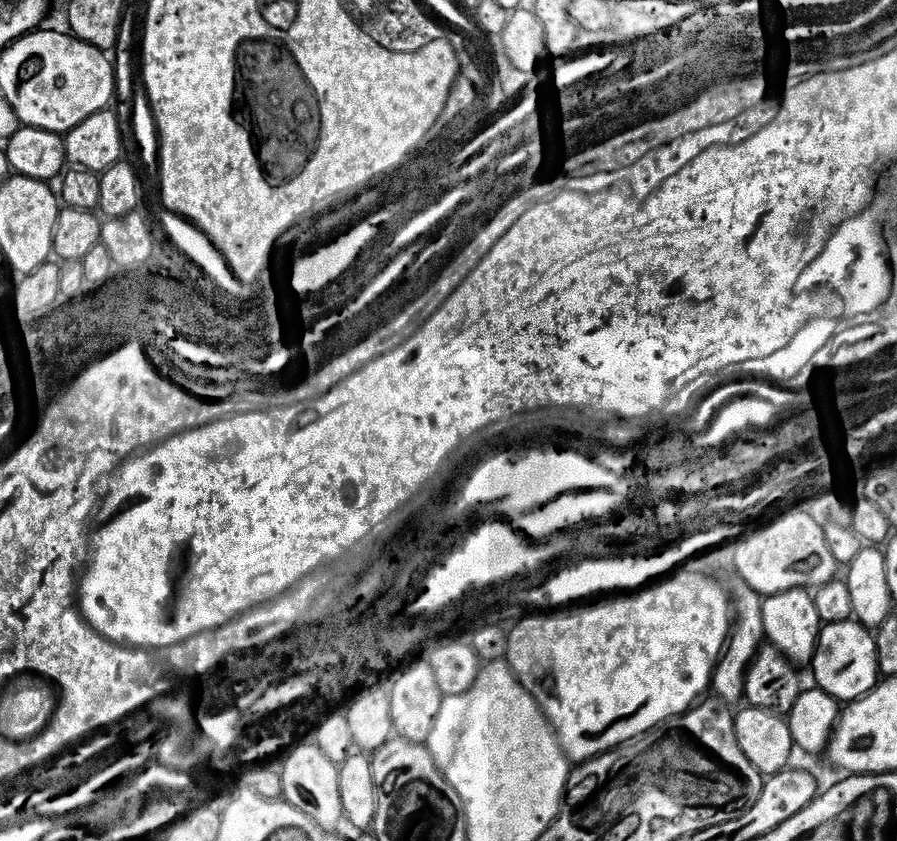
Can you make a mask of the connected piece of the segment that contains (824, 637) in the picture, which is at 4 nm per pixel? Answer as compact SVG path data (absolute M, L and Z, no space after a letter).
M851 619L827 623L820 632L820 639L816 641L816 650L810 661L815 687L826 694L830 694L838 702L851 702L865 696L878 683L878 669L876 667L876 645L863 624Z

